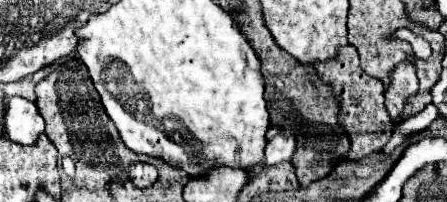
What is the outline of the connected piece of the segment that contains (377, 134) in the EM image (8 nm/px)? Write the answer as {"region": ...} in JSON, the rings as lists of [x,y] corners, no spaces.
{"region":[[[347,44],[341,46],[335,54],[335,58],[327,60],[327,62],[315,62],[313,64],[319,70],[321,78],[327,78],[327,82],[331,82],[331,86],[335,86],[335,94],[339,94],[339,102],[341,102],[341,114],[339,120],[343,122],[349,138],[351,138],[351,150],[345,158],[363,158],[367,154],[371,154],[373,150],[381,150],[391,134],[393,134],[393,120],[387,114],[385,102],[383,102],[383,84],[375,82],[375,78],[371,78],[369,74],[365,74],[359,66],[359,54],[357,50]]]}

